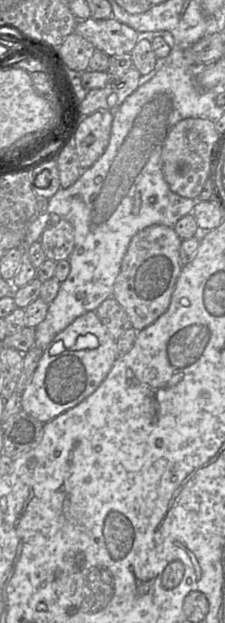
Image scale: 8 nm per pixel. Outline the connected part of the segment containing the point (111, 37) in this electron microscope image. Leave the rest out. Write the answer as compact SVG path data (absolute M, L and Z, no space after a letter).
M116 19L78 20L74 33L89 41L96 50L109 57L127 54L139 40L139 33Z

